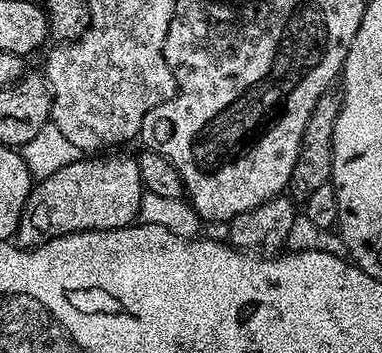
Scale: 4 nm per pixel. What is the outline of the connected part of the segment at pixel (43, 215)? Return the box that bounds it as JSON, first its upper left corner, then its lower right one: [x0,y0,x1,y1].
[17,154,145,248]

